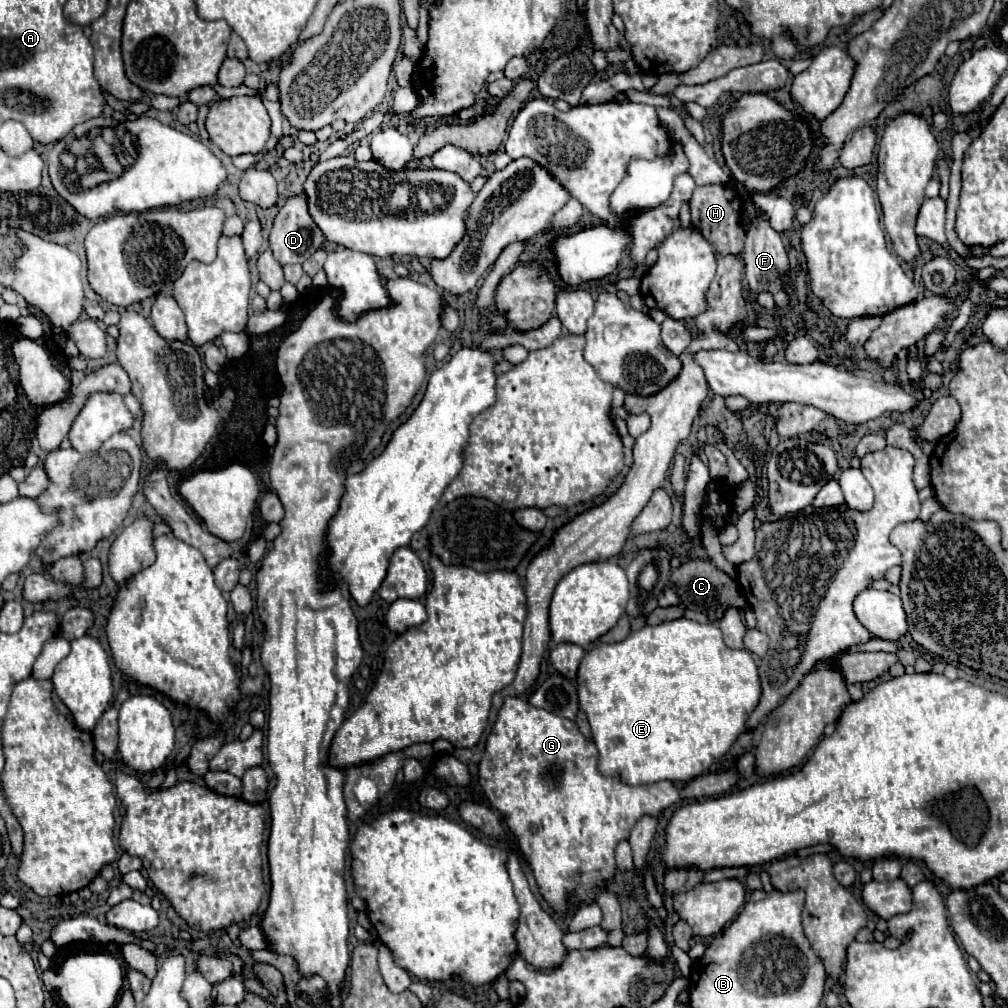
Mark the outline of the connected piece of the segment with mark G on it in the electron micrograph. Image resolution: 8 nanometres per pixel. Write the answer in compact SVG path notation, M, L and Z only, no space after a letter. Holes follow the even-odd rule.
M506 698L492 734L486 740L486 752L480 762L480 784L490 804L506 816L506 824L516 836L518 846L534 872L540 894L562 916L574 914L578 906L592 904L600 888L616 876L614 848L620 840L628 840L640 816L656 816L662 808L678 804L686 798L698 800L720 796L734 790L738 784L738 774L734 770L726 770L694 778L680 790L670 780L662 780L652 786L624 786L616 778L602 776L596 770L596 760L598 750L594 742L580 734L574 720L556 716L544 708L536 708L524 698ZM530 826L536 826L534 834L530 832Z

